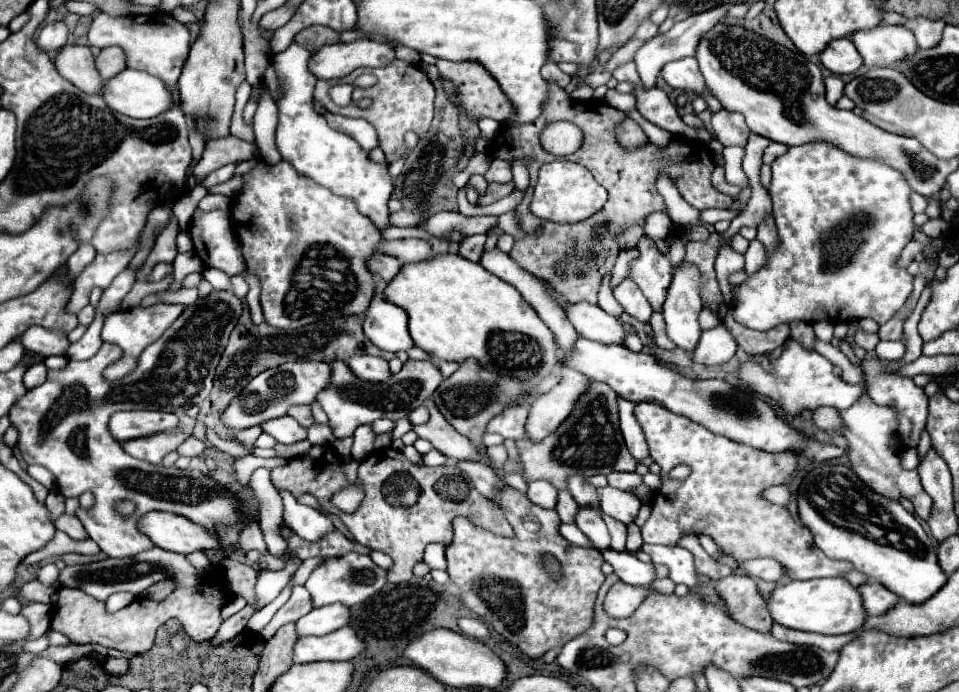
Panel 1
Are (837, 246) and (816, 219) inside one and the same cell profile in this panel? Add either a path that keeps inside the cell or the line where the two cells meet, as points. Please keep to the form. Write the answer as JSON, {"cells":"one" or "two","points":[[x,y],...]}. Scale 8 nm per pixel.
{"cells":"one","points":[[828,232]]}

